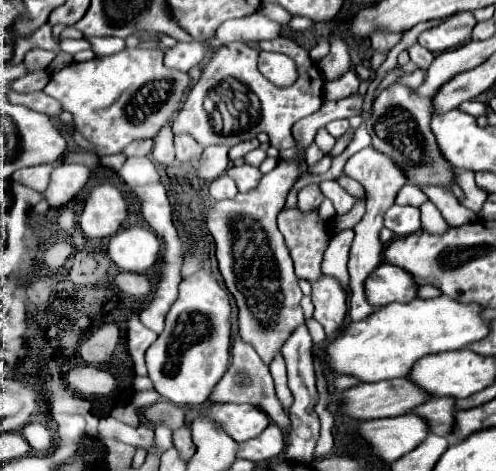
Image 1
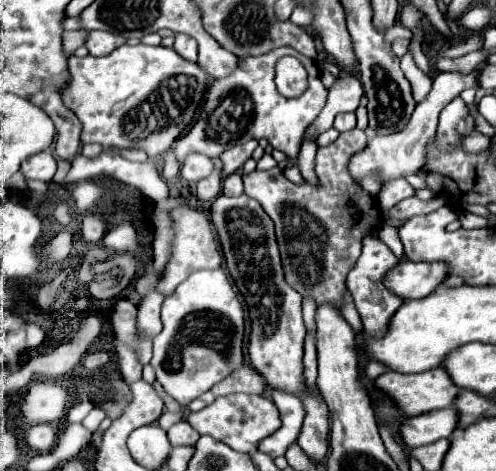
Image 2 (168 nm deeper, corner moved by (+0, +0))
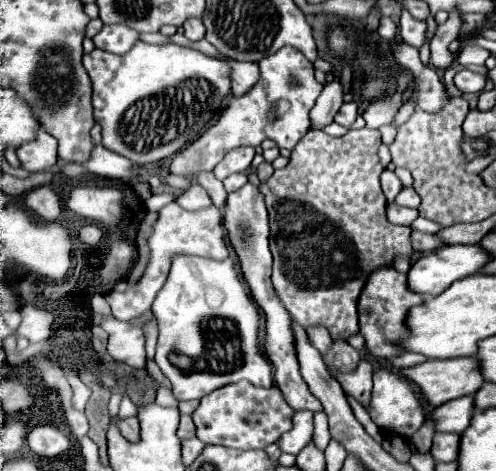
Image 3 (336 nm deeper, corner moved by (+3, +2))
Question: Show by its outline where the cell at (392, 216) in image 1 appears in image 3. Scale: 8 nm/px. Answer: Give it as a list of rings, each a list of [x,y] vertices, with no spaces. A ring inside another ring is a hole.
[[[404,187],[400,191],[400,195],[396,197],[396,203],[402,207],[418,207],[420,205],[420,197],[412,187]]]

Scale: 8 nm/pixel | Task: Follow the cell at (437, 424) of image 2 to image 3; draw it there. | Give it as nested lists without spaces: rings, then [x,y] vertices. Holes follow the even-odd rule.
[[[466,395],[436,407],[432,419],[436,421],[436,431],[462,433],[464,429],[470,427],[472,415],[474,415],[474,395]]]

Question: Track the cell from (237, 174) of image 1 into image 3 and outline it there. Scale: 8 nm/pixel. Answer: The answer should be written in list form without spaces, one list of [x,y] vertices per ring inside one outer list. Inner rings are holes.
[[[368,127],[348,129],[344,137],[330,137],[324,131],[308,131],[296,151],[290,155],[290,163],[284,169],[274,171],[274,175],[260,185],[270,213],[274,289],[296,323],[302,327],[322,325],[328,329],[334,341],[346,341],[358,333],[356,305],[368,275],[380,267],[392,267],[398,255],[416,257],[410,243],[412,229],[392,225],[386,219],[386,197],[378,181],[380,173],[384,171],[378,159],[380,145],[380,131],[372,131]]]

